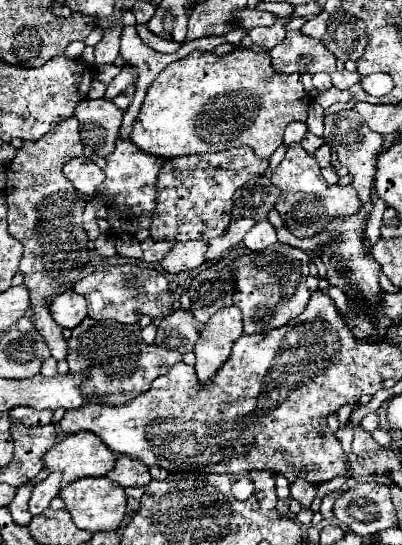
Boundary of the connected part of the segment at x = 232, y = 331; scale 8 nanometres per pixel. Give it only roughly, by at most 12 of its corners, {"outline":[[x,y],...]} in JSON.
{"outline":[[225,306],[193,348],[207,384],[243,334],[241,310]]}

